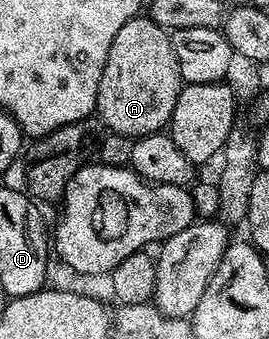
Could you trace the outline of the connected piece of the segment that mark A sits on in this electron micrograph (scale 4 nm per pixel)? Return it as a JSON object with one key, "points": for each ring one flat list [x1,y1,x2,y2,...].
{"points":[[137,17,118,29,110,53,106,53,102,81,98,81,95,114,109,132,126,135,133,141,141,135,154,135,171,124,181,86,171,34,152,18]]}

